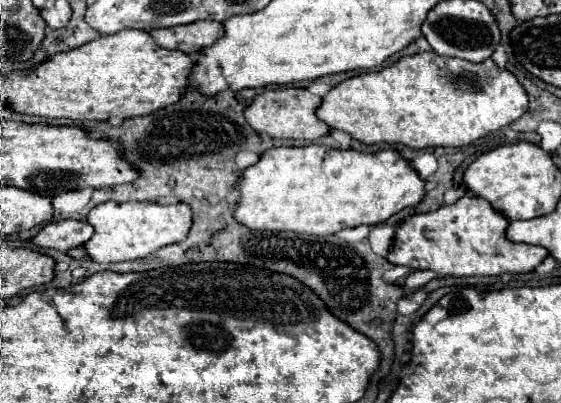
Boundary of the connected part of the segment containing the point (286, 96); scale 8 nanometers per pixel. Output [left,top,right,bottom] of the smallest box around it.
[244,89,330,141]

